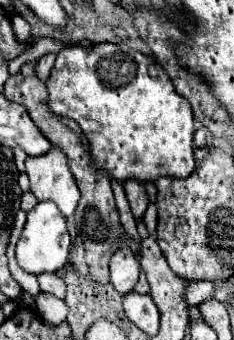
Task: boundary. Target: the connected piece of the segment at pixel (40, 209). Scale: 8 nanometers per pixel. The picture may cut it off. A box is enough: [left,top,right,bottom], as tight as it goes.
[16,201,70,275]

